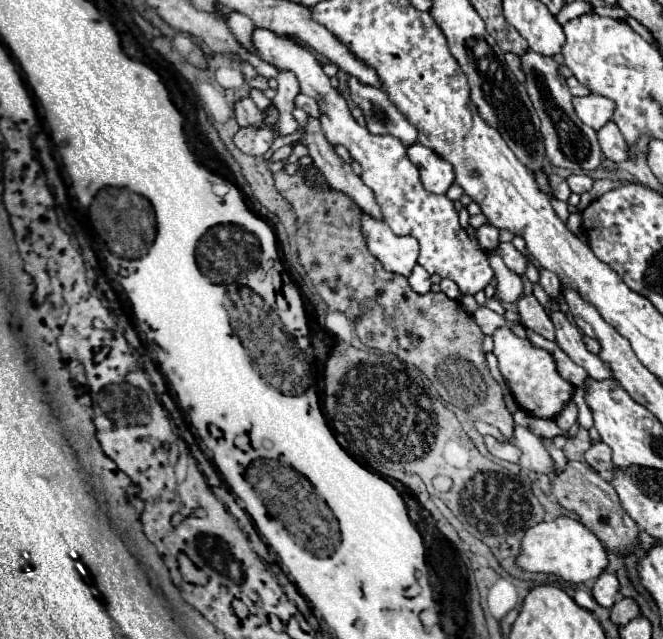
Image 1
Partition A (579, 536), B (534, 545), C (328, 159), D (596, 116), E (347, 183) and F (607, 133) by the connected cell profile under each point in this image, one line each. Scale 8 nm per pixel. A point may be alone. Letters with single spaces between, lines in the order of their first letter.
A B
C E
D
F

